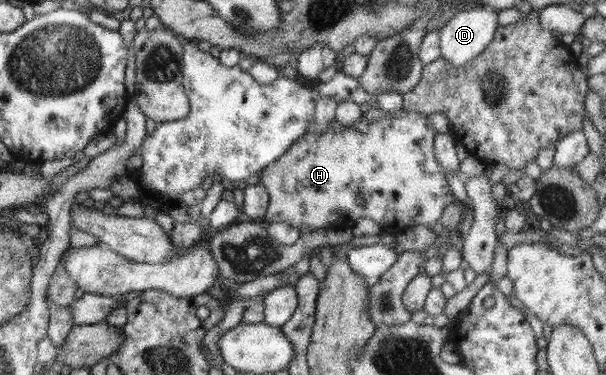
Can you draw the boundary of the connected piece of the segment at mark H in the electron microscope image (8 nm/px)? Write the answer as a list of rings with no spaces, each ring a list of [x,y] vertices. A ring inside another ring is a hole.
[[[405,110],[393,114],[362,113],[351,127],[342,128],[334,121],[322,136],[306,133],[288,147],[284,155],[261,170],[260,183],[269,194],[269,207],[259,222],[267,229],[274,222],[288,223],[301,233],[336,225],[348,231],[360,217],[374,220],[382,231],[393,235],[415,225],[433,226],[442,217],[446,206],[457,203],[435,157],[433,142],[436,135],[430,117]],[[358,192],[364,196],[364,206],[356,200]]]

